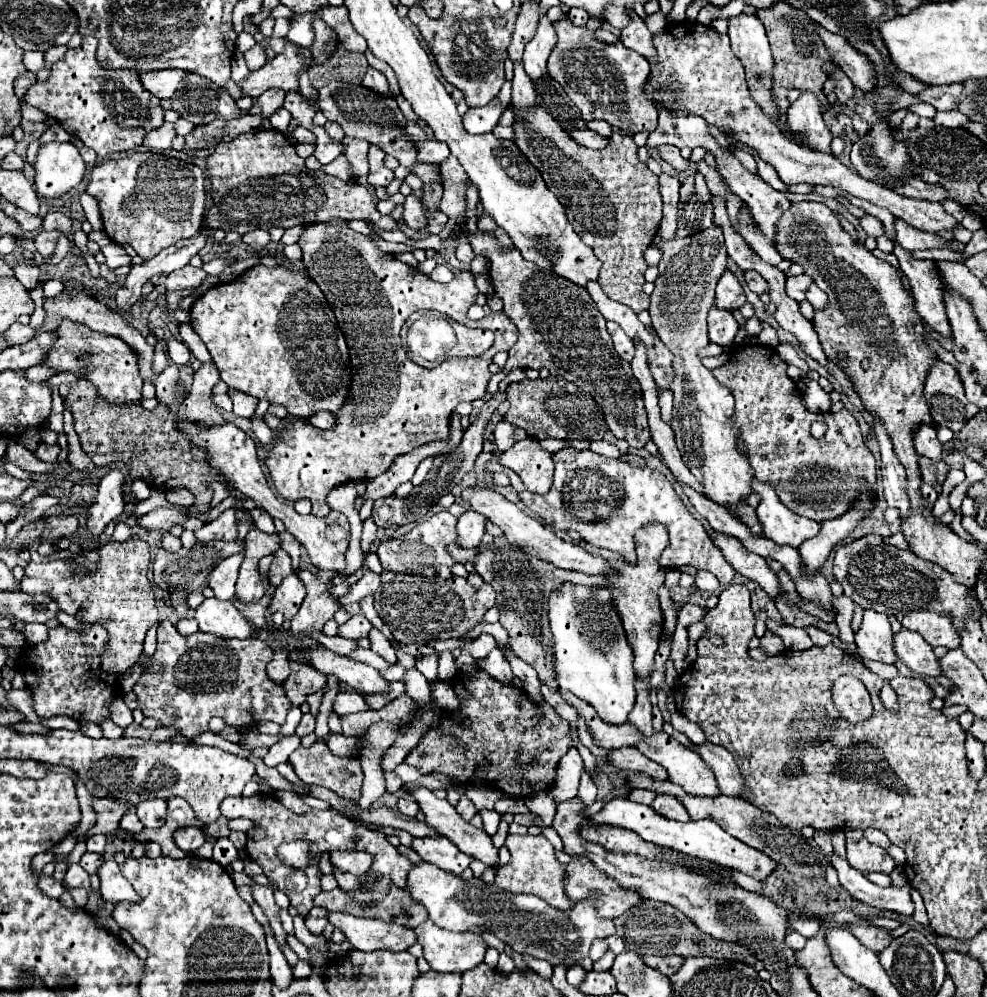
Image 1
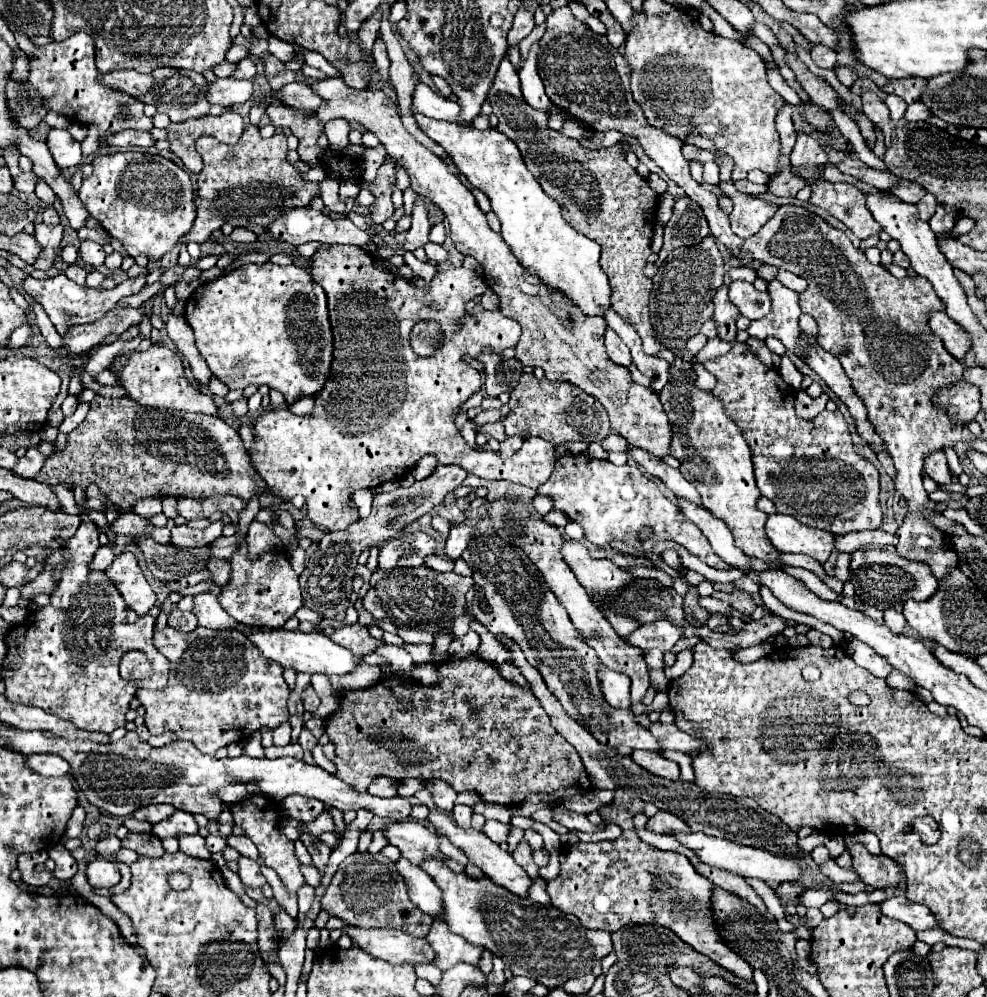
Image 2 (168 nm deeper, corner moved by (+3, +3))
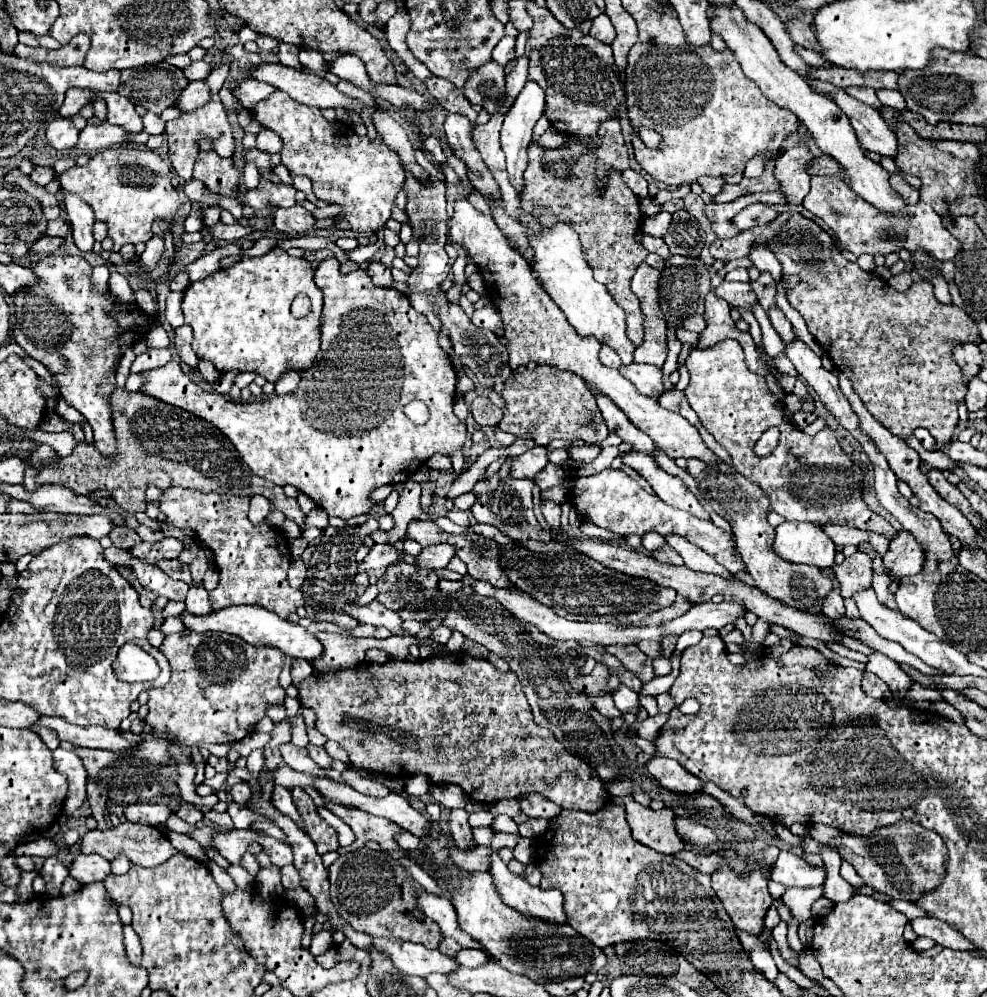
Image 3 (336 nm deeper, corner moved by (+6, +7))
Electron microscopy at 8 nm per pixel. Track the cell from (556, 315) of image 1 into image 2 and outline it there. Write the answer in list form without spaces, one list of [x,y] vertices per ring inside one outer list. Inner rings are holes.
[[[325,78],[309,86],[315,88],[319,96],[323,96],[323,108],[317,112],[321,122],[343,118],[347,122],[355,120],[357,124],[363,124],[379,138],[387,154],[391,154],[397,164],[405,168],[415,194],[429,198],[443,210],[445,218],[449,220],[451,240],[457,252],[473,256],[481,264],[485,282],[499,296],[499,310],[503,316],[519,322],[523,328],[521,340],[515,346],[515,358],[523,366],[541,366],[545,370],[545,378],[551,382],[569,380],[587,394],[595,396],[609,414],[613,434],[623,436],[629,444],[645,448],[659,458],[669,456],[673,428],[659,402],[659,396],[649,388],[635,384],[627,368],[615,366],[607,358],[603,344],[603,332],[607,328],[605,320],[599,316],[583,316],[579,308],[575,308],[563,294],[551,292],[547,286],[543,286],[541,280],[537,280],[537,276],[523,270],[519,260],[511,256],[511,248],[507,248],[501,234],[493,232],[487,224],[487,218],[479,210],[471,190],[449,170],[449,166],[439,156],[435,156],[407,132],[393,100],[381,90],[353,90],[341,78]],[[567,316],[573,316],[575,320],[567,320]]]

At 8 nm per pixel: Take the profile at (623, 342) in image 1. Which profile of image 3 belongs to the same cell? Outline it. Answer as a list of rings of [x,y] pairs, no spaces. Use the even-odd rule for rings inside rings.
[[[602,346],[602,350],[600,350],[600,362],[610,366],[610,368],[620,368],[622,366],[620,356],[612,348],[608,348],[608,346]]]

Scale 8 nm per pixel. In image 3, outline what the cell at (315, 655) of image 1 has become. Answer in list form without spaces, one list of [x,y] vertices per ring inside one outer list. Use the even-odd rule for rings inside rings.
[[[232,606],[232,608],[224,608],[218,612],[212,612],[208,616],[190,616],[188,612],[182,614],[182,620],[186,624],[186,628],[194,630],[194,632],[206,632],[206,630],[216,630],[216,632],[228,632],[228,634],[236,634],[240,638],[244,638],[248,644],[252,646],[274,646],[278,650],[282,650],[286,656],[294,658],[294,660],[306,660],[306,662],[314,662],[322,656],[324,646],[320,644],[320,640],[316,640],[314,634],[310,634],[306,628],[302,628],[300,624],[282,620],[280,616],[260,608],[260,606]]]

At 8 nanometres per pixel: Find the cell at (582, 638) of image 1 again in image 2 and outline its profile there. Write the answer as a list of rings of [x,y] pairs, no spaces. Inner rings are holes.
[[[601,668],[599,680],[601,680],[603,696],[613,708],[631,708],[631,696],[629,696],[631,680],[627,680],[627,676],[613,672],[609,668]]]

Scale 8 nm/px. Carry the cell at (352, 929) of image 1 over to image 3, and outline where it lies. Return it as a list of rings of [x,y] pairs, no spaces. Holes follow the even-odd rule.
[[[372,938],[372,946],[378,952],[390,956],[392,964],[412,976],[428,976],[432,972],[448,974],[456,968],[456,960],[442,954],[440,950],[428,950],[424,944],[408,942],[408,940],[394,940],[394,938]]]

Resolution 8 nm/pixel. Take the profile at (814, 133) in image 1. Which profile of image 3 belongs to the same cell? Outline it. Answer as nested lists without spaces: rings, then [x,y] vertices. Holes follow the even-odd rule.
[[[800,142],[790,150],[784,150],[782,156],[776,160],[774,176],[782,184],[782,192],[788,196],[790,204],[802,204],[804,196],[810,192],[810,174],[808,166],[812,164],[814,156],[808,144]]]

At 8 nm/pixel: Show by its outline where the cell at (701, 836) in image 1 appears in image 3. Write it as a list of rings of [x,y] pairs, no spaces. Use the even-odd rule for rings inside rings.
[[[782,850],[774,866],[766,866],[764,874],[784,886],[818,886],[824,882],[824,868],[808,864],[804,858]]]

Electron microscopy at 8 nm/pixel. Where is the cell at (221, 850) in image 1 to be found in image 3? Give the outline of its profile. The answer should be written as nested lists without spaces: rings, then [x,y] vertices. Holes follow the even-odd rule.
[[[176,813],[171,814],[166,825],[169,830],[182,834],[188,834],[192,832],[195,828],[195,826],[189,825],[188,823],[180,819],[178,816],[176,816]]]

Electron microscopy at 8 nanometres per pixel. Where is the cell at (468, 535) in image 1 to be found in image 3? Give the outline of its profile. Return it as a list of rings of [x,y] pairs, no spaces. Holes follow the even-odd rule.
[[[434,544],[434,546],[426,546],[422,550],[420,556],[416,556],[416,564],[420,568],[446,568],[448,562],[454,558],[456,548],[452,544]]]

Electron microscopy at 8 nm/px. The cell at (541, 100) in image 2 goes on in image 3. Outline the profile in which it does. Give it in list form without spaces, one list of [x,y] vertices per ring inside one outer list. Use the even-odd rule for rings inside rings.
[[[528,80],[512,104],[504,126],[502,126],[502,150],[506,154],[506,170],[516,184],[516,188],[524,188],[524,166],[526,164],[526,148],[532,142],[532,128],[536,120],[544,114],[544,90]]]

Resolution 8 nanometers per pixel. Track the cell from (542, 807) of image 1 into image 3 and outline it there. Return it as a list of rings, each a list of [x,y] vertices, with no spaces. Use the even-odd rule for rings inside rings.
[[[610,796],[610,804],[622,804],[626,808],[632,836],[640,844],[662,854],[676,854],[684,850],[686,842],[676,832],[674,812],[670,808],[652,810],[634,802],[632,796]]]

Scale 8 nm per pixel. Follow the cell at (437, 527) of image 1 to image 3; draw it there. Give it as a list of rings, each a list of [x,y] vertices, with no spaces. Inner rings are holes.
[[[374,544],[364,562],[358,564],[358,572],[366,570],[378,570],[378,568],[388,568],[392,564],[398,564],[400,558],[404,558],[404,550],[396,550],[392,544]]]

